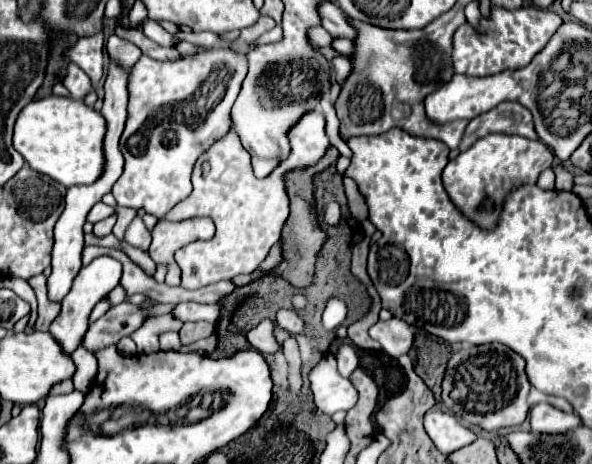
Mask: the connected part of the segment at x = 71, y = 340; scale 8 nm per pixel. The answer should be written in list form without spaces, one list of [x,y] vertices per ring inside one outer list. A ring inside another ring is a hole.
[[[108,255],[98,256],[88,266],[82,266],[78,276],[74,278],[70,292],[62,300],[62,312],[50,324],[50,334],[62,346],[64,354],[70,356],[78,348],[82,334],[86,334],[86,330],[88,330],[88,316],[90,316],[92,308],[100,302],[102,296],[106,296],[112,288],[116,288],[120,284],[120,276],[122,276],[122,264]]]

